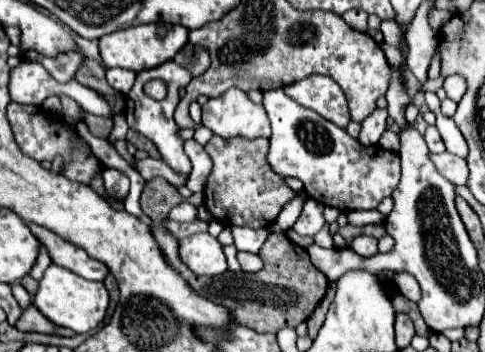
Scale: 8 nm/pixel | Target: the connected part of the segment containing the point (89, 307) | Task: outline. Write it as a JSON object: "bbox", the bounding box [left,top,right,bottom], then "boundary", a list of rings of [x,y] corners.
{"bbox":[32,263,108,333],"boundary":[[[52,263],[46,269],[46,273],[44,273],[44,277],[40,281],[32,303],[52,323],[56,323],[60,327],[68,327],[68,329],[72,329],[76,333],[88,333],[88,331],[96,329],[104,321],[106,307],[108,307],[108,291],[106,291],[104,283],[82,279],[80,275]]]}

